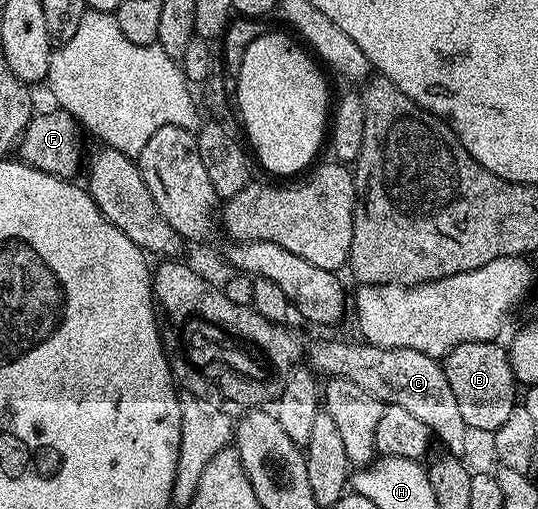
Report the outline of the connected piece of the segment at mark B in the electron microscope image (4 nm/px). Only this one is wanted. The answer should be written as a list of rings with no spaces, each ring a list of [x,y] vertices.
[[[496,340],[459,342],[442,359],[446,380],[450,380],[450,388],[454,388],[454,400],[458,400],[458,409],[462,411],[462,420],[472,432],[494,432],[502,428],[512,409],[518,405],[518,383],[508,361],[508,350],[498,343]]]

